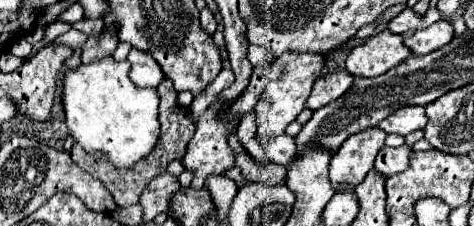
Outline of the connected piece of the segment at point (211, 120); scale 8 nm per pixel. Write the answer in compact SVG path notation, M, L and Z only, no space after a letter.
M205 111L197 123L197 131L187 145L187 153L183 157L185 169L197 171L191 187L203 189L205 179L211 173L221 175L225 169L233 167L233 153L227 145L229 131L235 123L221 119L219 115Z

